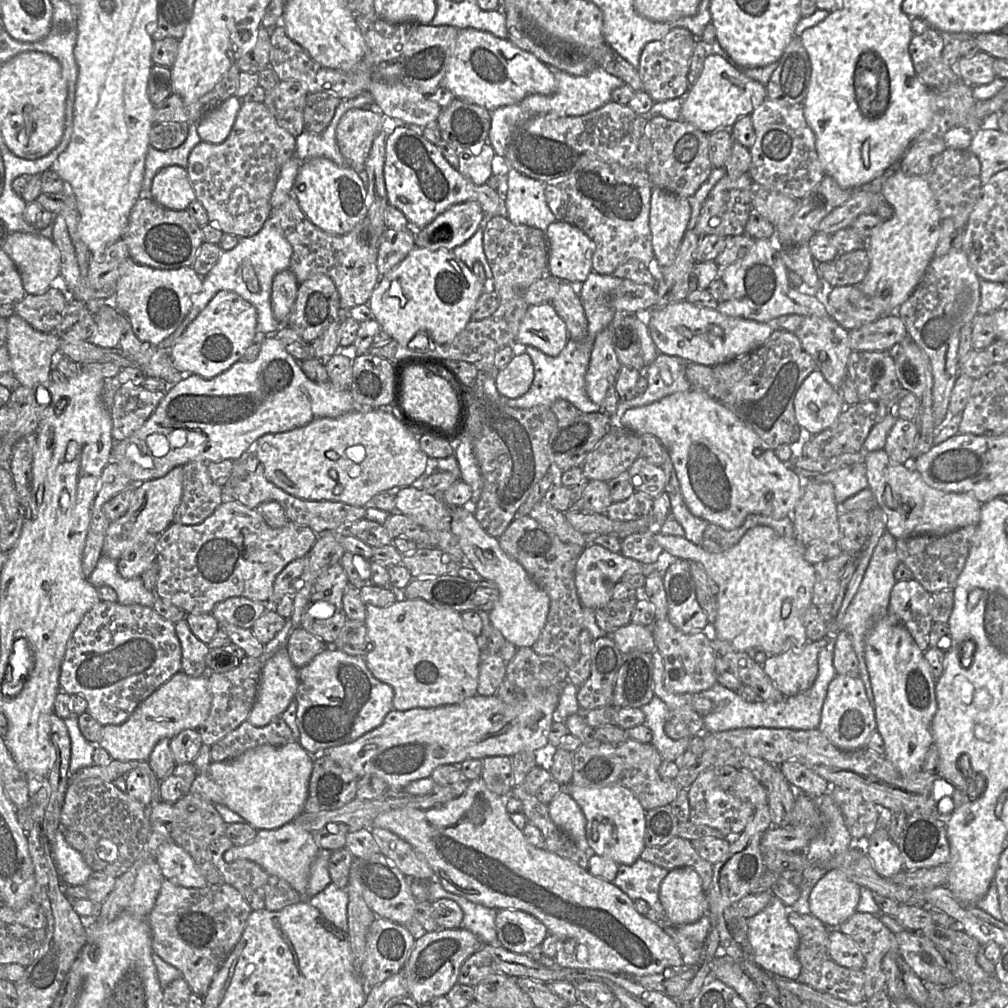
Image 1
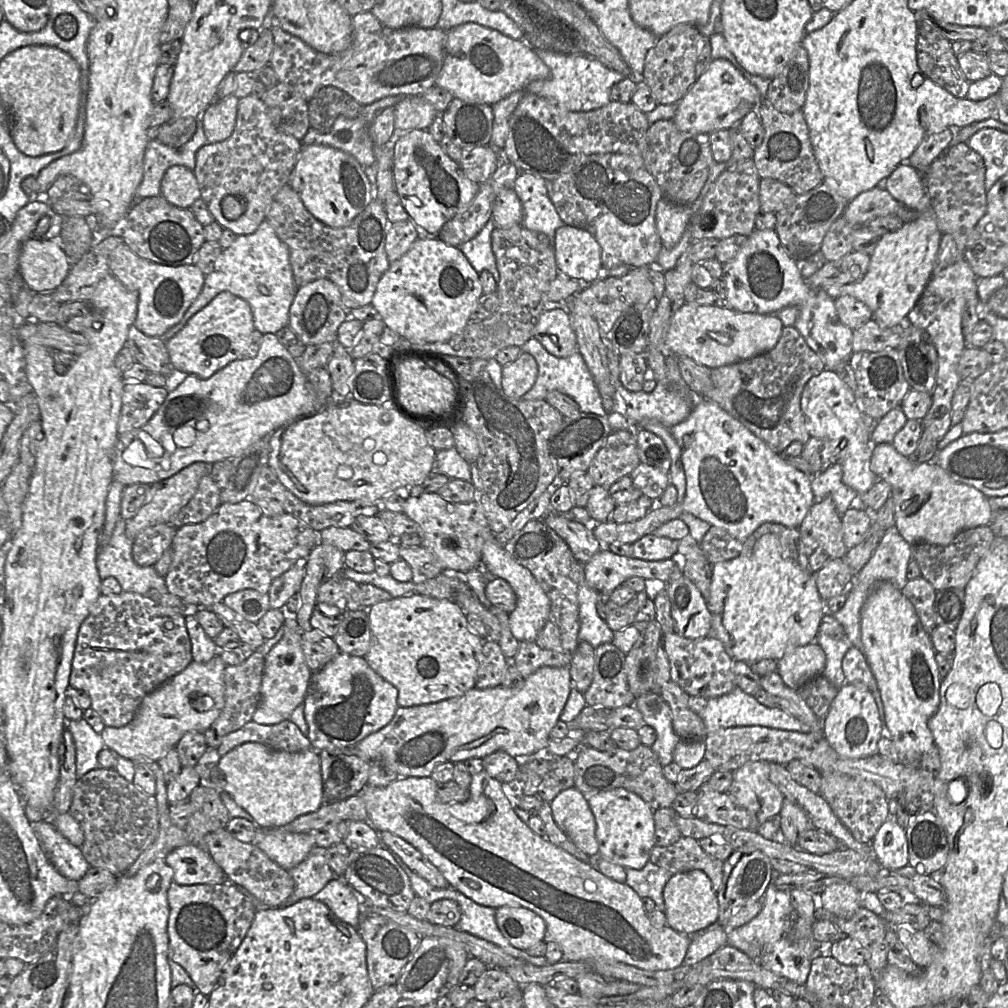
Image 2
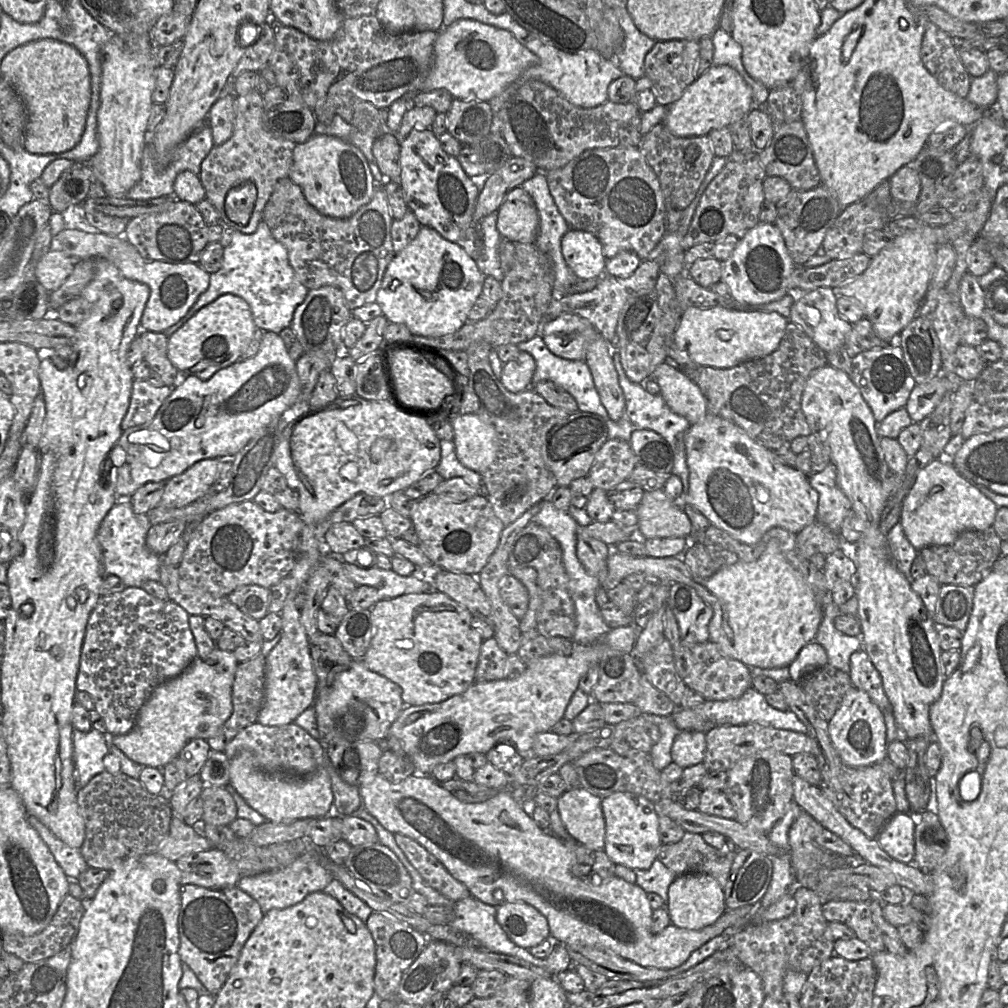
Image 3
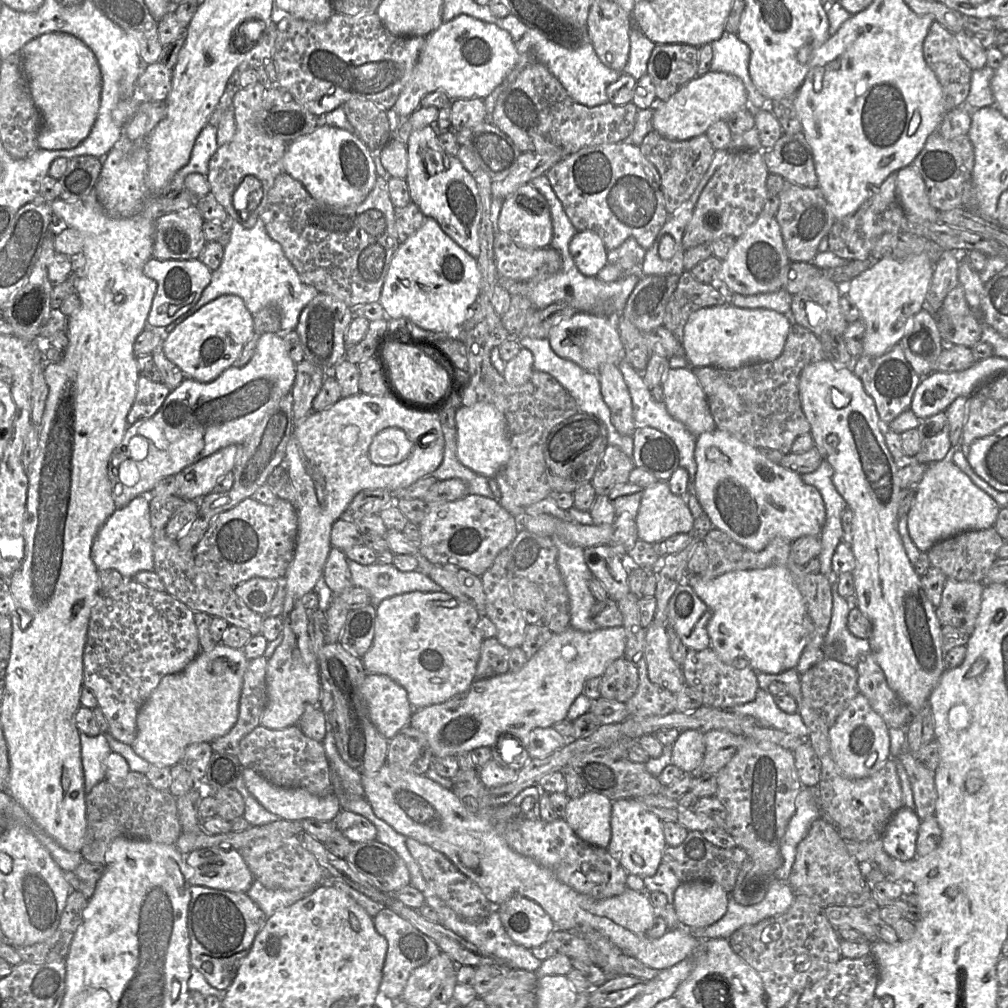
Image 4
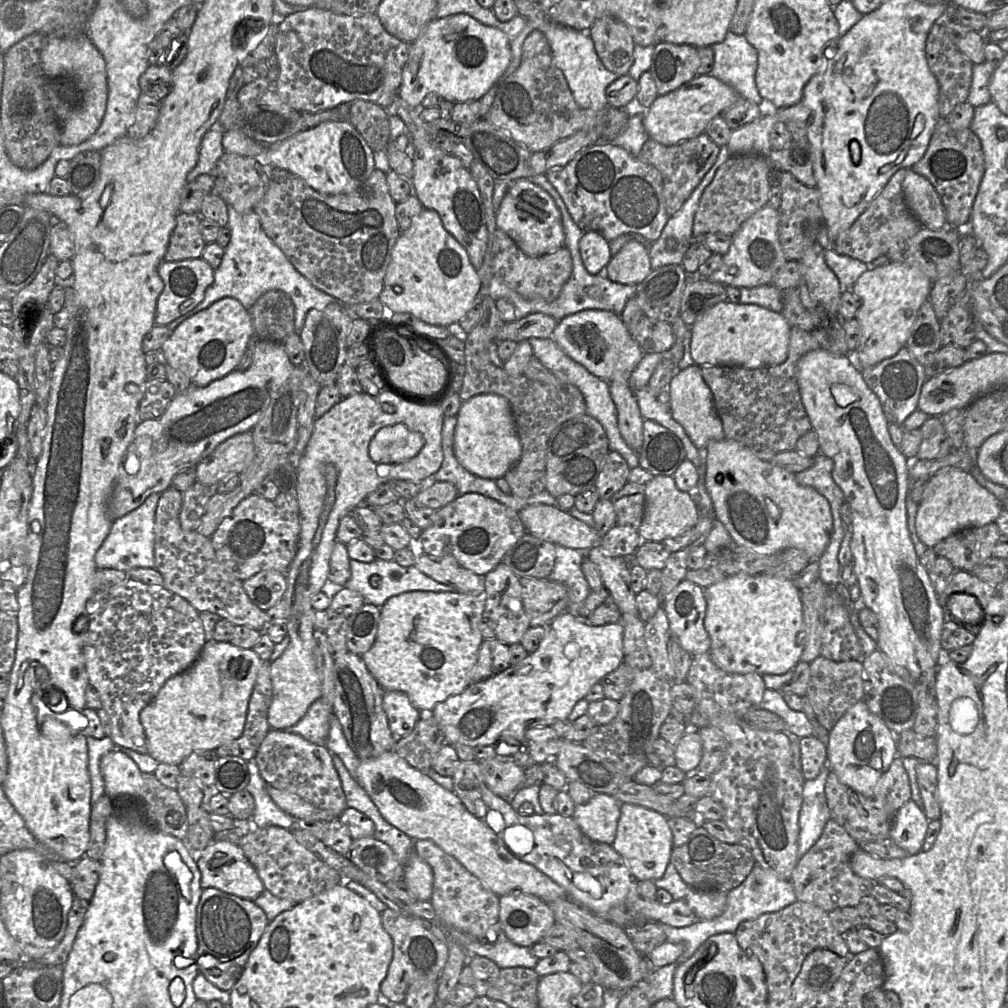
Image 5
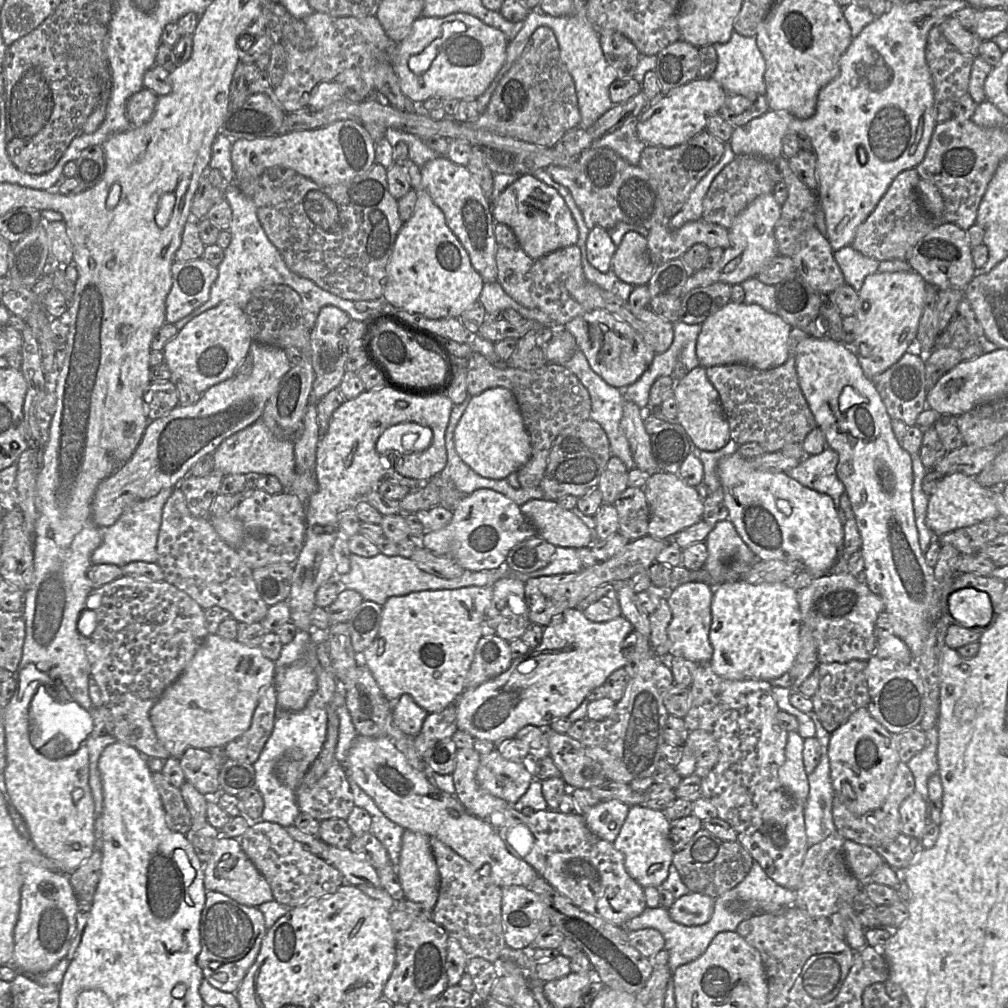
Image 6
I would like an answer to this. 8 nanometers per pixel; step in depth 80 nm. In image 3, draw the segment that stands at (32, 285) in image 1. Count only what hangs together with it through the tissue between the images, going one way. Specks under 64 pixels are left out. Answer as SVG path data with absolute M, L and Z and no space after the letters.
M58 248L44 254L36 264L35 274L41 285L49 292L58 289L71 275L75 259Z

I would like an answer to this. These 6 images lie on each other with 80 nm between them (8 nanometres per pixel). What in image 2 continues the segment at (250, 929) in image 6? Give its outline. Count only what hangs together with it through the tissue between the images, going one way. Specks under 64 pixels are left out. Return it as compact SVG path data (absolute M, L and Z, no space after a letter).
M173 881L168 888L169 960L181 965L197 990L205 996L209 996L216 987L224 967L253 923L257 908L252 897L229 881L195 885L181 885Z

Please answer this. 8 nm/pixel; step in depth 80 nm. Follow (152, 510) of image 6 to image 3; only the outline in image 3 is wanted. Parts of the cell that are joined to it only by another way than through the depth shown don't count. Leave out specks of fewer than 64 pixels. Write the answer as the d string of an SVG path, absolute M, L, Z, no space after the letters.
M120 499L103 519L97 539L102 549L102 570L104 575L118 576L126 587L141 587L148 580L160 580L162 557L146 545L146 536L152 525L146 514L137 514L129 499Z

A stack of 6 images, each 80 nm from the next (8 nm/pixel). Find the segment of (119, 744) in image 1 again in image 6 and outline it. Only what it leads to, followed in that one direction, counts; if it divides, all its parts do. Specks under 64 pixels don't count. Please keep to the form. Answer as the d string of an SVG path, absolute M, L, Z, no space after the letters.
M208 634L179 677L150 710L158 740L176 759L189 748L224 747L249 728L259 698L273 684L275 673L275 661L265 657L259 646L249 647L236 639Z

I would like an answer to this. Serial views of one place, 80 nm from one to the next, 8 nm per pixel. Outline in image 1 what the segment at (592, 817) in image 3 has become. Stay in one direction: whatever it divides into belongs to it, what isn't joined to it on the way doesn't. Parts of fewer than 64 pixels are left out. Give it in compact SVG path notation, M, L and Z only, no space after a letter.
M560 791L548 804L553 822L568 835L588 858L593 855L586 838L586 817L578 803L565 791Z

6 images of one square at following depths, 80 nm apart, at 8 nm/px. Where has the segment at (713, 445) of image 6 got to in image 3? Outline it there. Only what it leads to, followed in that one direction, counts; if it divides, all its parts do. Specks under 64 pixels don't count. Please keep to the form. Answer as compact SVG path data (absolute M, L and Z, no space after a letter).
M665 362L654 369L652 378L660 386L660 394L672 412L687 419L690 425L705 418L707 404L699 386L680 369Z

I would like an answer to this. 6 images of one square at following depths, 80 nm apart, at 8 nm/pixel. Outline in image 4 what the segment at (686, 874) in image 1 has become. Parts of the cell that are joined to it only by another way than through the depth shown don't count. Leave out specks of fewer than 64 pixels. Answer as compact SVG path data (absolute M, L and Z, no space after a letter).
M682 882L674 893L673 906L680 925L704 928L716 923L727 911L729 893L716 882Z

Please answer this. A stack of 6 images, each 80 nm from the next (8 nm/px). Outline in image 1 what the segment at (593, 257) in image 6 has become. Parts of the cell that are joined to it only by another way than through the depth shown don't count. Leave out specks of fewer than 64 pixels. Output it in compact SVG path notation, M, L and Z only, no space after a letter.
M558 220L544 233L548 241L550 275L576 285L580 296L580 287L592 272L594 243L577 227Z

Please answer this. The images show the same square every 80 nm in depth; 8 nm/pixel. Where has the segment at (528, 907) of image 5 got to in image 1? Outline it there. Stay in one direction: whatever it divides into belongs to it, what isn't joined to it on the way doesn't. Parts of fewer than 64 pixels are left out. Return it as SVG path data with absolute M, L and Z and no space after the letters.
M498 910L495 927L499 945L517 954L528 954L549 934L541 921L521 910Z

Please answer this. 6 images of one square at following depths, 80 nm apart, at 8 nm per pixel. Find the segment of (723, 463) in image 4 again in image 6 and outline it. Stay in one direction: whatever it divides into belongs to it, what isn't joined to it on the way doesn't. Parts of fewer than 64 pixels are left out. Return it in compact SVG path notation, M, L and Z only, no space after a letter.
M736 450L723 457L717 474L731 521L758 559L796 561L814 578L829 574L844 545L844 525L833 499L803 486L785 472L755 469Z

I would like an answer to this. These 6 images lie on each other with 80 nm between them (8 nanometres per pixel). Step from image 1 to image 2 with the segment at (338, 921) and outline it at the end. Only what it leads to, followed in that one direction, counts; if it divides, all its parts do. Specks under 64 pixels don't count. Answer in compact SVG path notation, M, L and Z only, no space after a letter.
M334 878L312 898L325 903L342 921L358 927L362 920L362 900L365 900L342 878Z

